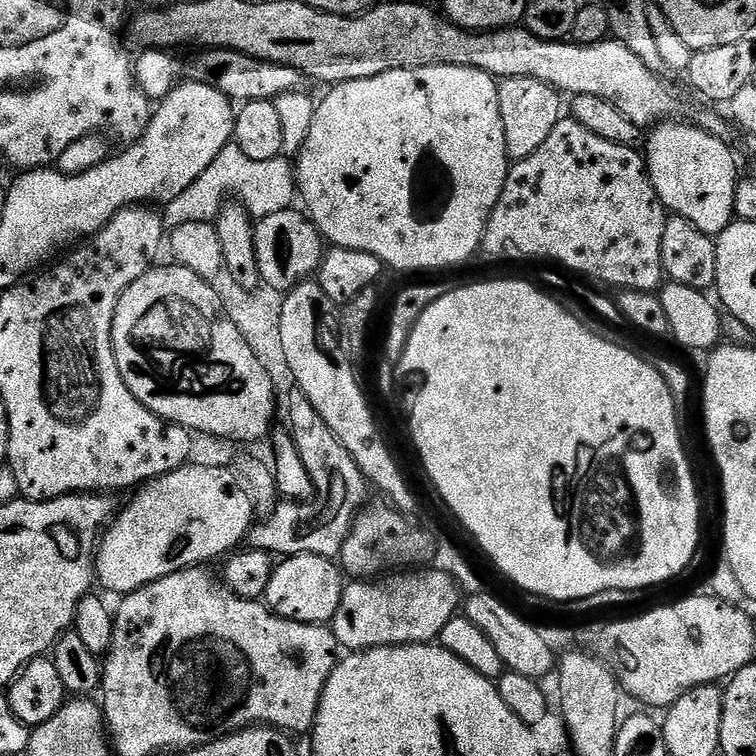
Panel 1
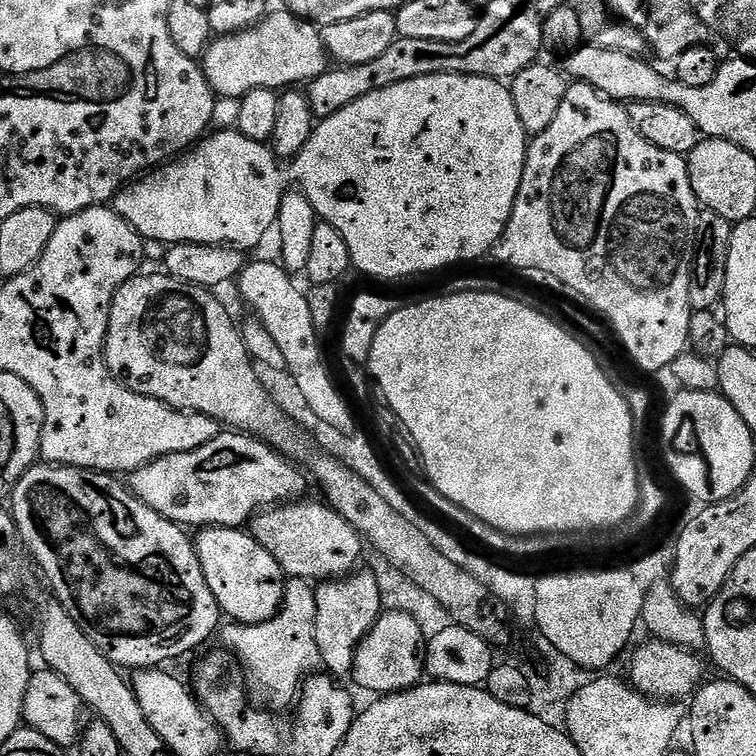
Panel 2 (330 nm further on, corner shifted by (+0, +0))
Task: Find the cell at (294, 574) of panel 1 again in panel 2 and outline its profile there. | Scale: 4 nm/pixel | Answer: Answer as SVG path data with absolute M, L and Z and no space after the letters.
M205 528L195 537L194 547L200 569L210 588L210 594L216 599L216 605L229 621L237 624L257 624L266 622L280 608L284 601L284 571L278 566L276 559L252 537L251 531L238 528Z

